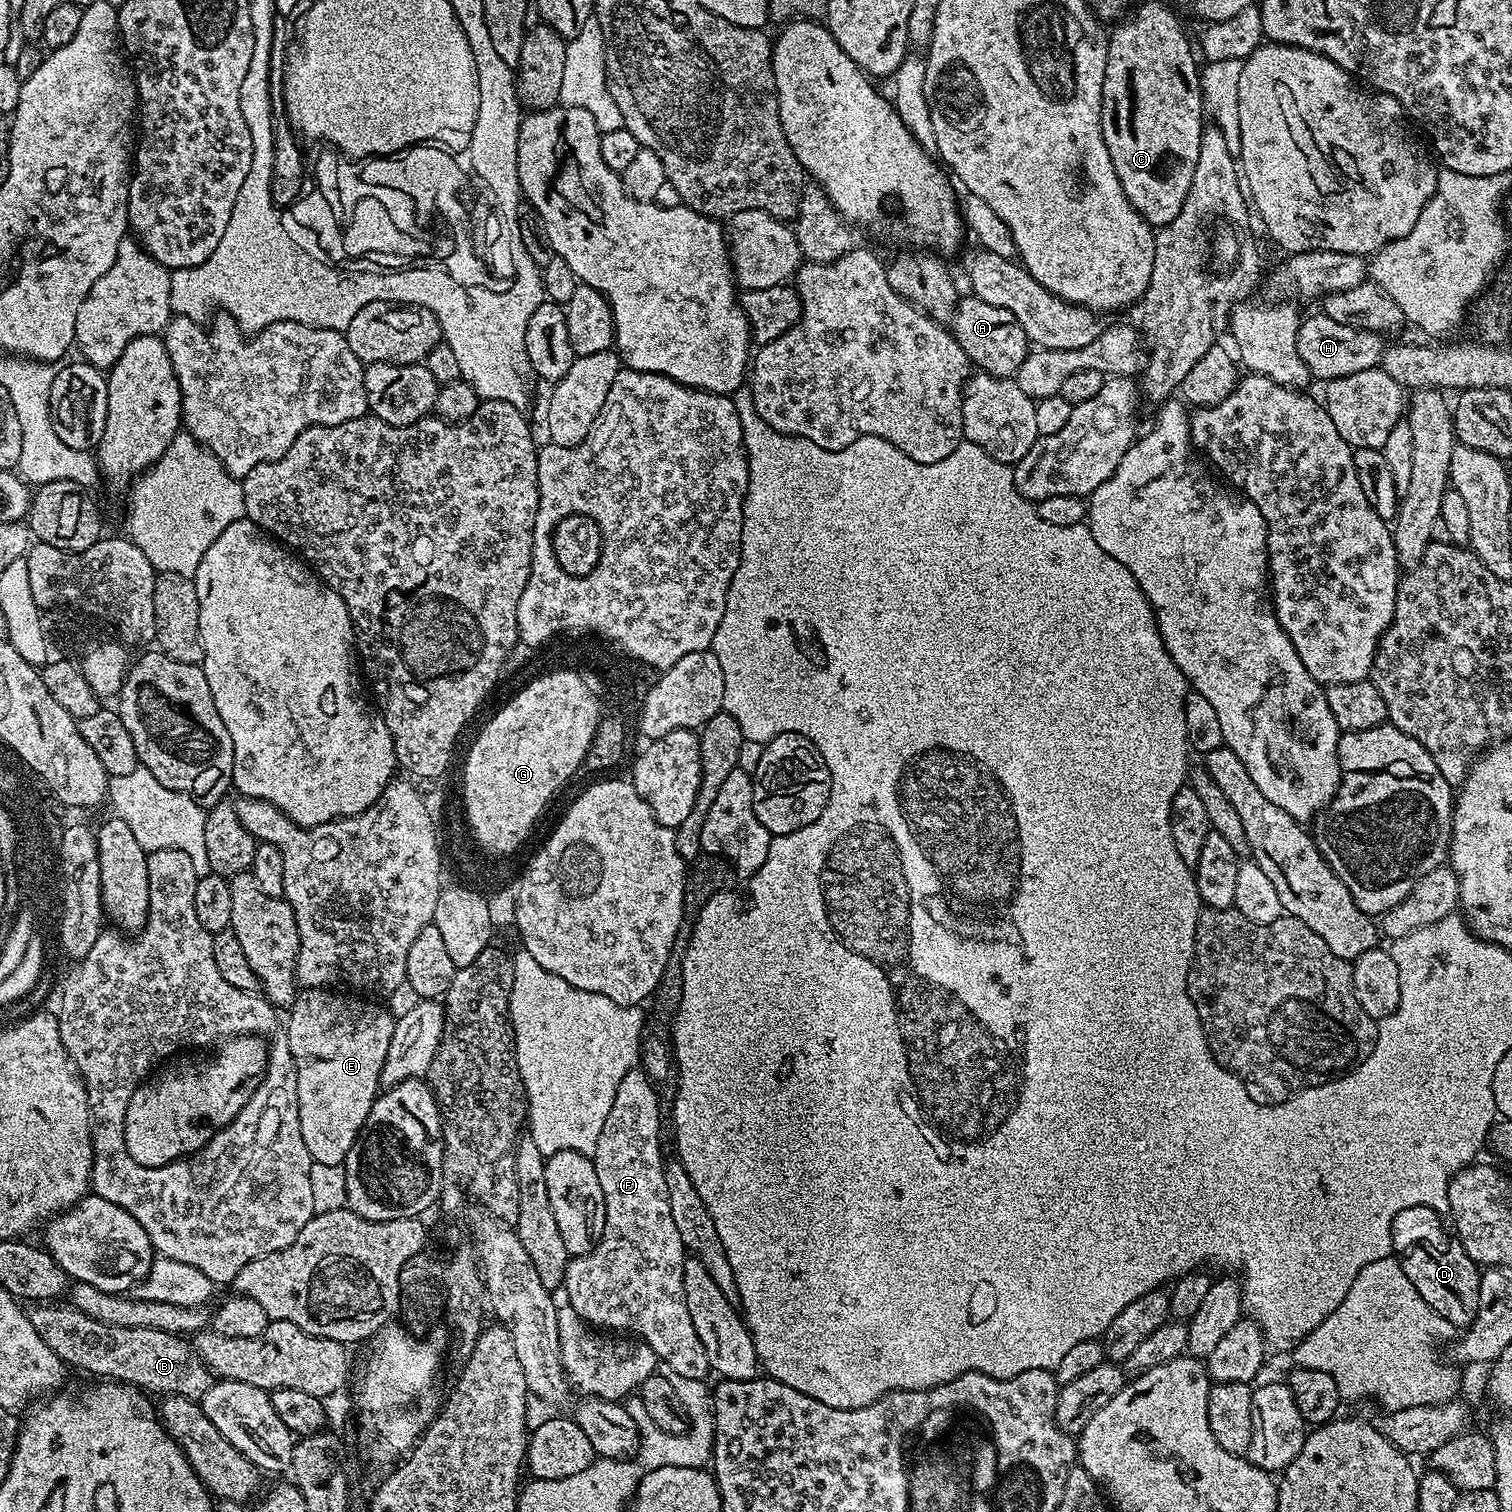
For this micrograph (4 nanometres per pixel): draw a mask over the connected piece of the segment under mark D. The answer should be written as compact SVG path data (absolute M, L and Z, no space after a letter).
M1428 1236L1408 1248L1405 1256L1399 1257L1402 1270L1406 1270L1406 1278L1414 1282L1414 1290L1422 1294L1422 1298L1442 1318L1446 1318L1453 1329L1467 1330L1474 1323L1476 1315L1481 1310L1482 1294L1481 1269L1473 1262L1459 1239L1451 1238L1446 1242L1438 1242Z

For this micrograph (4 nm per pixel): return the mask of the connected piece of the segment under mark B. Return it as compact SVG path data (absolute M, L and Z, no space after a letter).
M40 1302L35 1305L36 1309L28 1312L30 1322L34 1330L58 1354L58 1358L64 1360L65 1365L76 1368L82 1368L86 1372L94 1372L100 1376L98 1378L107 1378L112 1382L123 1382L128 1386L135 1386L141 1390L147 1390L149 1393L160 1392L164 1396L185 1396L187 1400L197 1402L203 1401L206 1390L210 1390L214 1383L214 1373L204 1359L196 1353L195 1347L188 1344L187 1339L179 1335L154 1330L153 1328L127 1328L126 1326L114 1326L106 1322L98 1322L86 1314L82 1314L74 1306L60 1304L62 1302Z

